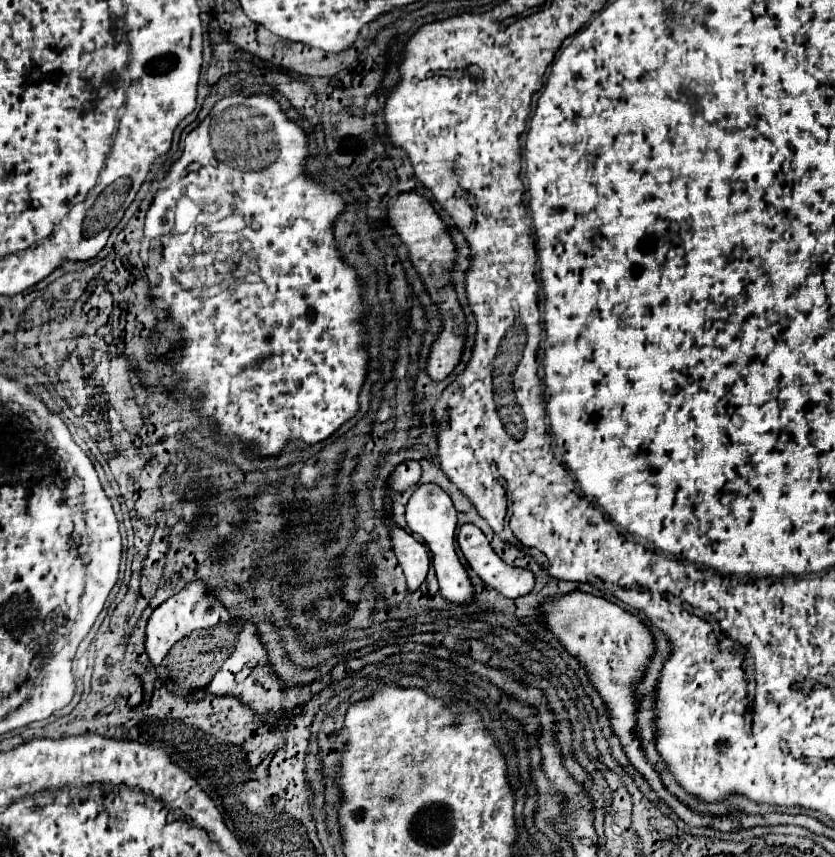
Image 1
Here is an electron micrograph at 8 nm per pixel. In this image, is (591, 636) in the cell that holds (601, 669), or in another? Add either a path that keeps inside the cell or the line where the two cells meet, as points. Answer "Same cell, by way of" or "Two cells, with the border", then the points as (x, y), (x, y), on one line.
Same cell, by way of (598, 653)

